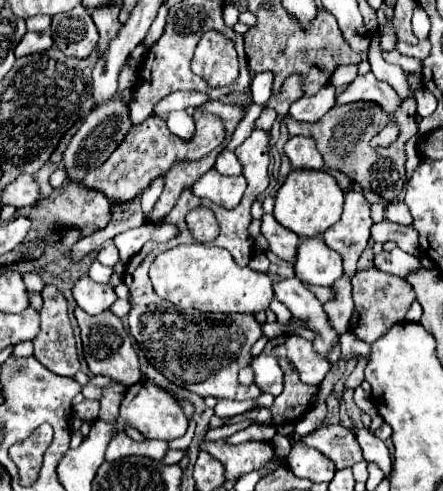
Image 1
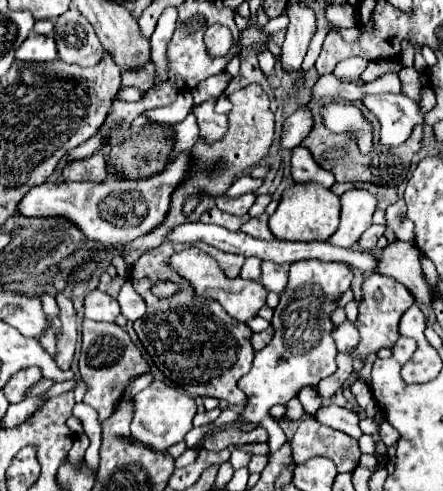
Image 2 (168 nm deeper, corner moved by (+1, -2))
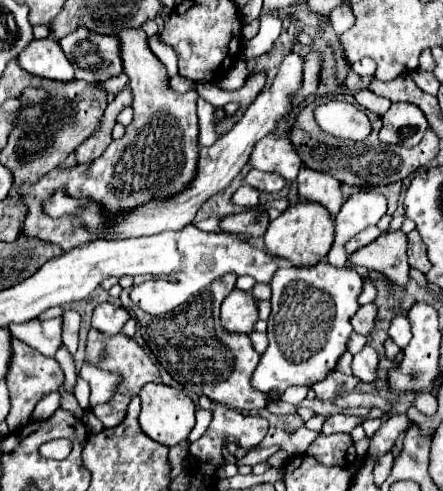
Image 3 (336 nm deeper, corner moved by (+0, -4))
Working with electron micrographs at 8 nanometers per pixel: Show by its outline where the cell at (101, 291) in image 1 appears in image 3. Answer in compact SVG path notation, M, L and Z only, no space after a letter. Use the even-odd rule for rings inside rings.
M103 302L99 304L95 310L93 310L93 320L91 320L91 326L97 328L99 332L103 334L119 334L123 324L129 320L129 312L123 308L123 306L115 306L115 304L109 304L109 302Z

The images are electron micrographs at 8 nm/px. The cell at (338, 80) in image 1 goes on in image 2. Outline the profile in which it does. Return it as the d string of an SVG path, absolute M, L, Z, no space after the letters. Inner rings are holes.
M348 58L336 66L334 76L340 80L358 80L366 66L368 66L368 60L364 58Z

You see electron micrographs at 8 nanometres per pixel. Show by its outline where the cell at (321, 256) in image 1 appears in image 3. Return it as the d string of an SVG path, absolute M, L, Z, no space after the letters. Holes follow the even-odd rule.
M319 262L309 268L283 266L271 280L271 316L269 316L269 346L261 354L261 362L251 376L251 386L265 394L275 394L277 402L289 386L313 386L335 370L339 356L347 350L349 334L353 332L351 316L357 312L357 296L363 280L353 268L333 268L329 262Z

